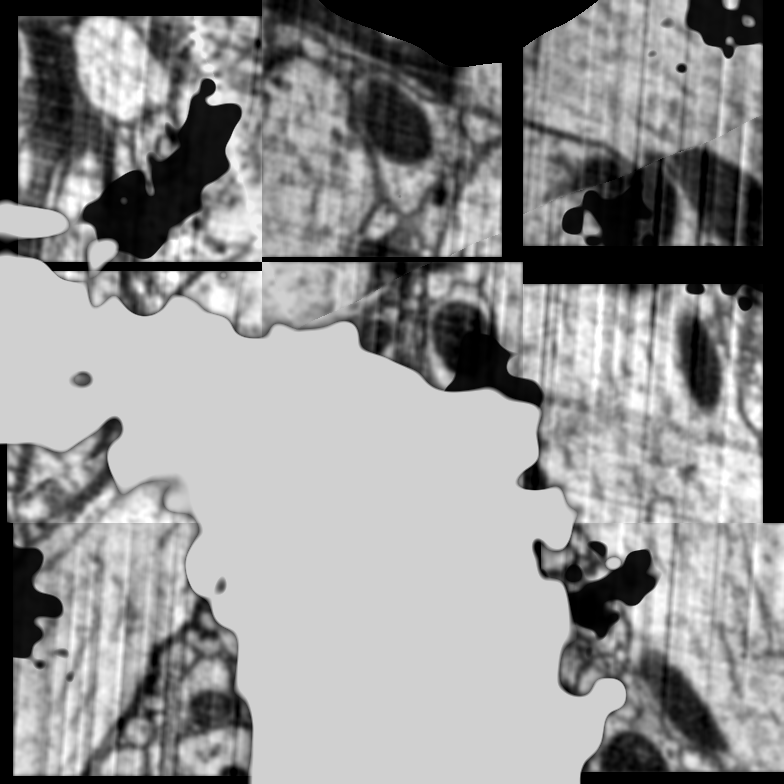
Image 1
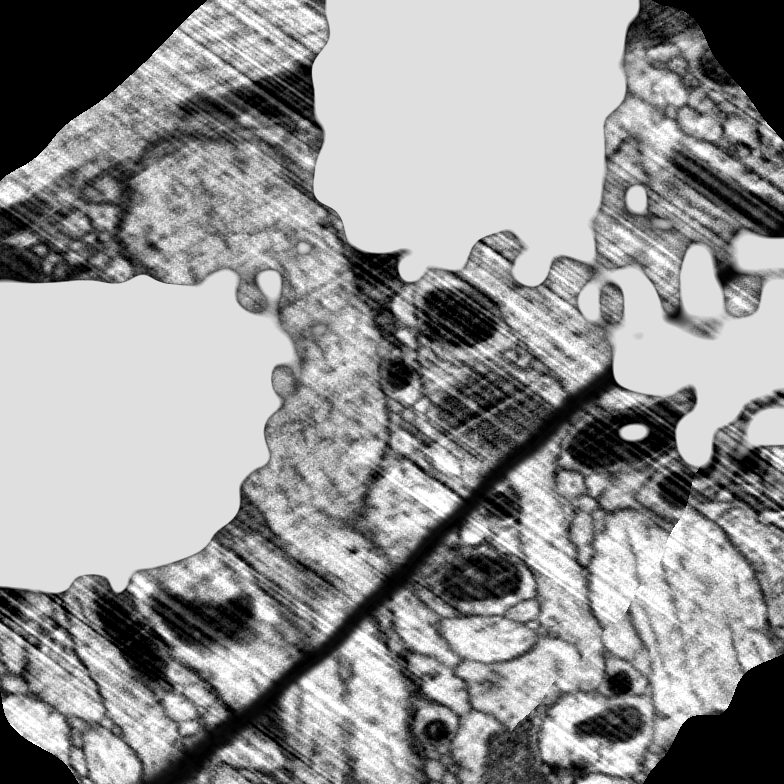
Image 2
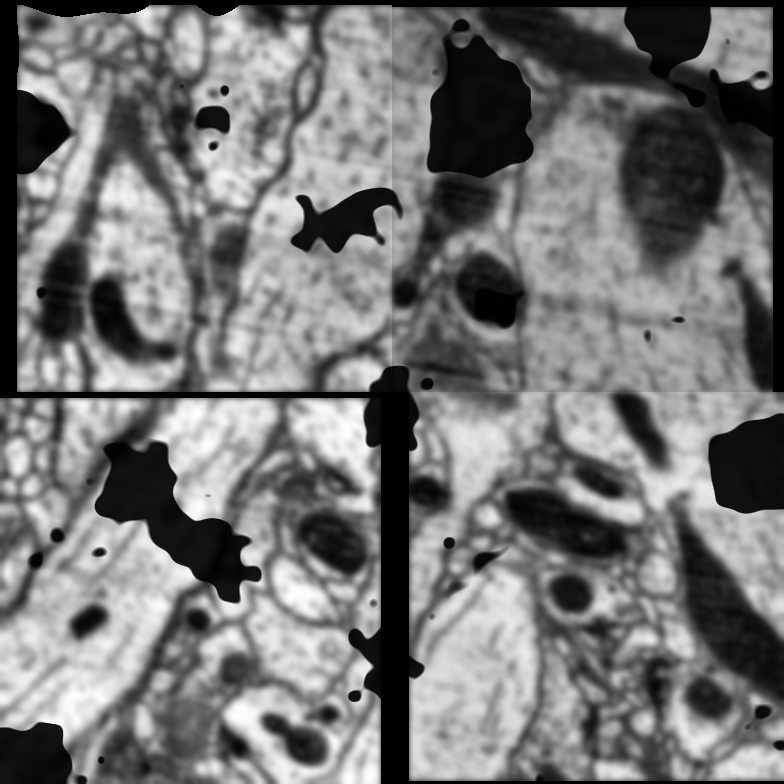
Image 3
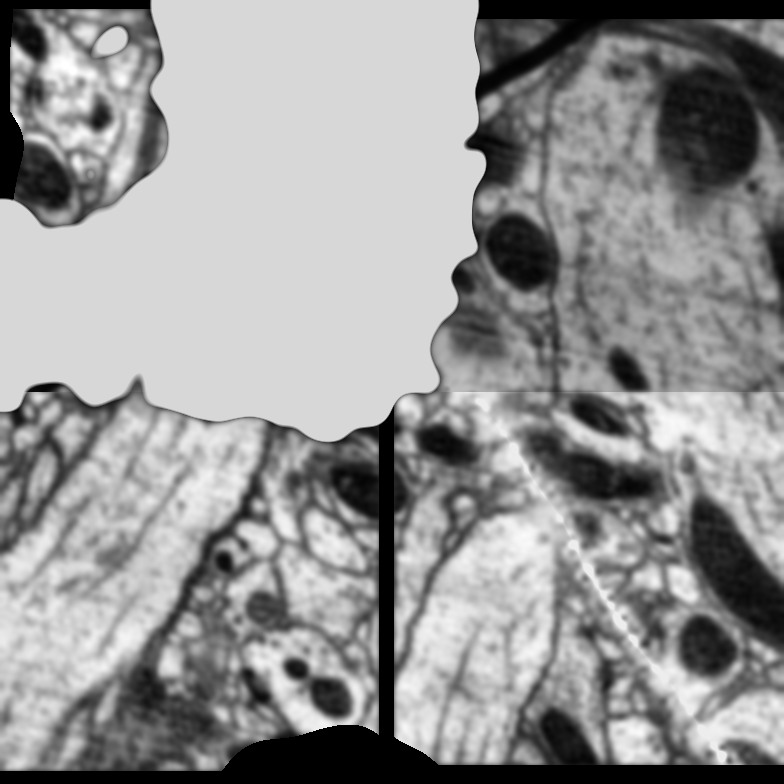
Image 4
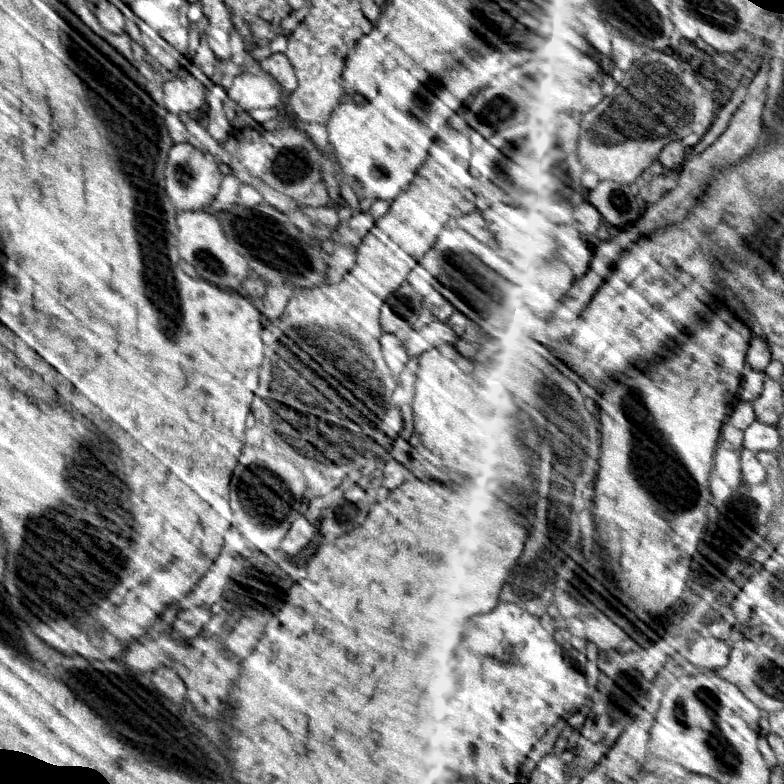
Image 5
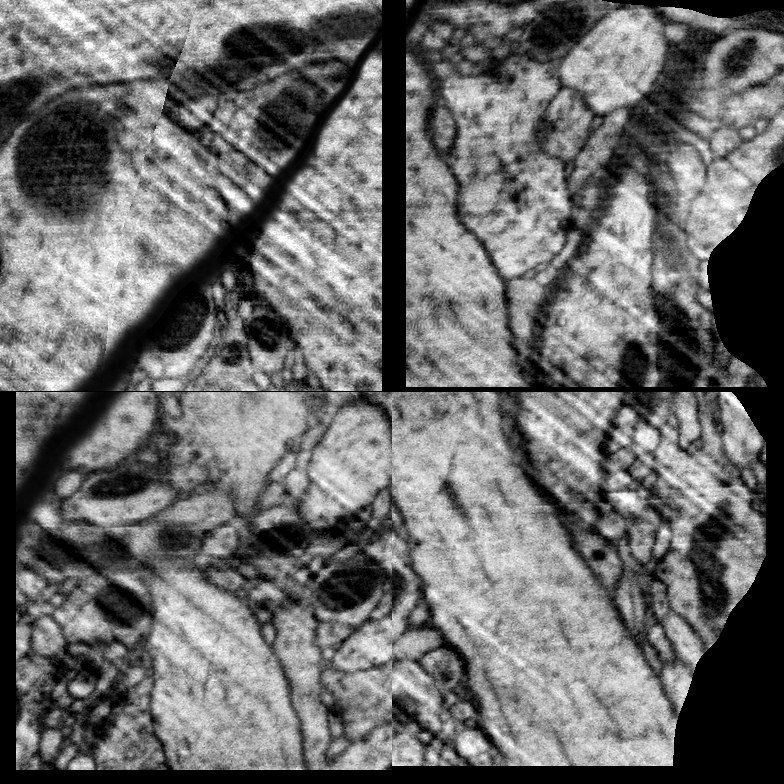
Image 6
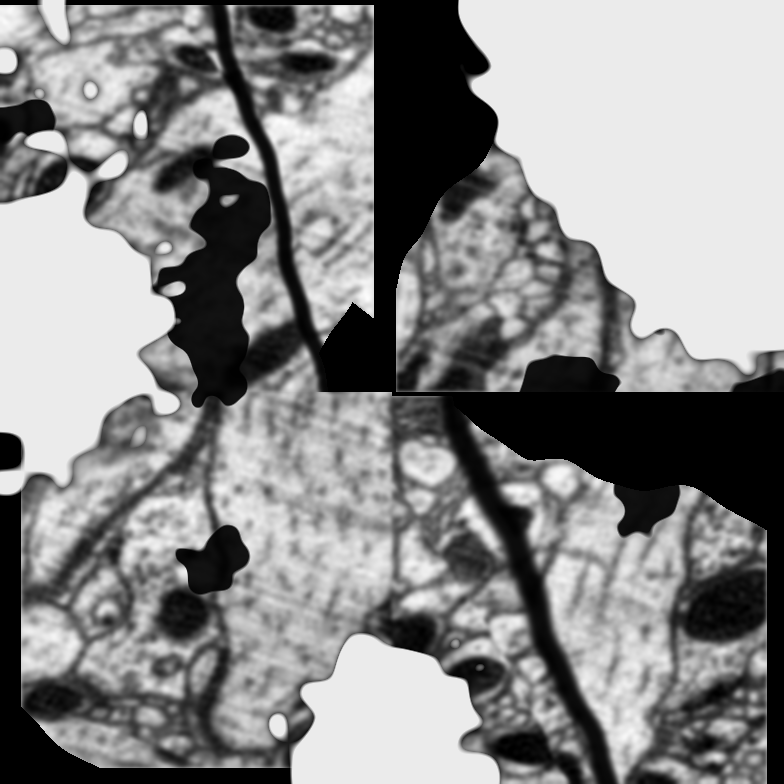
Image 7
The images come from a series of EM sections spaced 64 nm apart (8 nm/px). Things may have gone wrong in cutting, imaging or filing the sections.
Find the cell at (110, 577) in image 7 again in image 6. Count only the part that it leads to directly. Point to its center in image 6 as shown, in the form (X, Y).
(571, 122)

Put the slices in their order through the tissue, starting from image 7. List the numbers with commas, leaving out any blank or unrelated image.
7, 1, 6, 4, 3, 2, 5

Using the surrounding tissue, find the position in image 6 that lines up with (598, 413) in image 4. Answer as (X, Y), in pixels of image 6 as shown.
(109, 484)

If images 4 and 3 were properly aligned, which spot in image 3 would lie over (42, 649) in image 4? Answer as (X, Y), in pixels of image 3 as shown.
(24, 716)

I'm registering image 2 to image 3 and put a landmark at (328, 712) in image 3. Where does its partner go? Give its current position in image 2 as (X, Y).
(618, 684)

